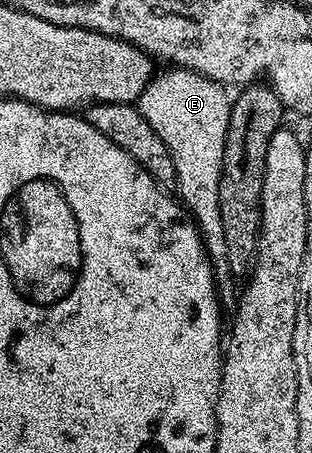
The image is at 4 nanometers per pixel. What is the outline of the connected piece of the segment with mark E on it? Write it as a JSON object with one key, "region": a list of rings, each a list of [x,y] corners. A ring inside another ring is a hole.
{"region":[[[174,67],[173,72],[154,75],[153,79],[143,90],[143,94],[135,101],[137,107],[159,138],[163,138],[163,146],[173,159],[177,182],[176,195],[180,203],[187,209],[192,223],[196,224],[201,241],[205,243],[205,252],[213,266],[213,274],[218,285],[225,286],[231,280],[229,263],[227,262],[227,242],[223,238],[223,218],[219,215],[219,178],[221,177],[221,163],[223,162],[223,146],[229,129],[229,110],[231,96],[217,81],[201,76],[198,72],[190,72],[187,68]]]}

